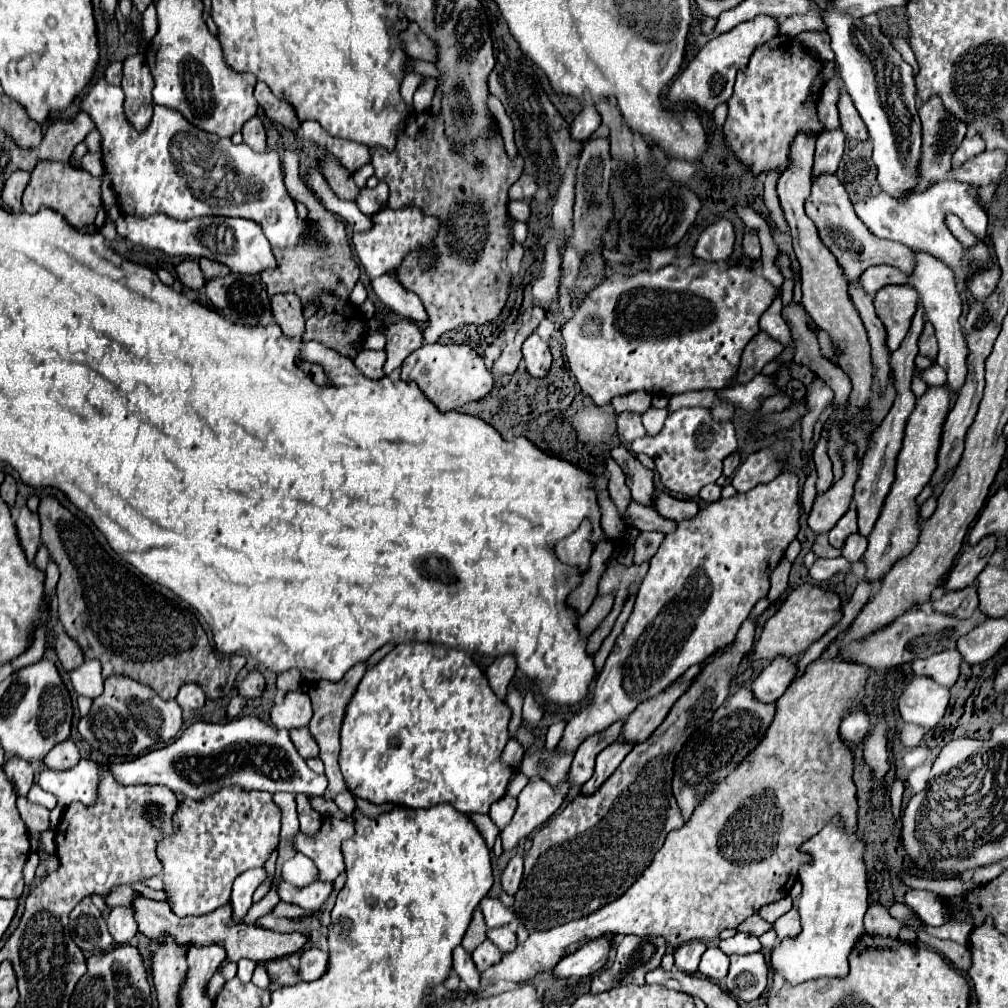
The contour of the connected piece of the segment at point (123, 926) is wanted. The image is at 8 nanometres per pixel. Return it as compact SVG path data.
M117 906L109 912L107 926L111 936L115 938L117 944L129 942L139 930L137 930L137 920L133 920L133 906Z

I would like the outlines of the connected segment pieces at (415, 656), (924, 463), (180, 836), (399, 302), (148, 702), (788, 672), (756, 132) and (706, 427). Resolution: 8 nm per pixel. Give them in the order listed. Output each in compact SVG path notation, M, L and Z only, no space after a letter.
M405 642L395 646L375 668L367 670L361 684L357 686L357 692L353 694L349 706L347 706L347 714L341 726L341 754L339 754L339 768L349 784L349 790L363 798L369 800L373 804L383 804L383 802L395 802L395 804L403 804L403 806L411 806L411 808L431 808L435 804L451 804L455 810L469 814L469 812L479 812L479 814L487 814L489 806L493 802L497 802L503 794L505 794L505 786L513 774L511 768L503 766L499 762L499 754L507 742L507 724L511 718L511 708L497 700L495 692L491 690L485 674L475 666L473 658L463 652L463 650L447 650L439 644L431 644L431 642Z
M929 386L927 392L921 398L917 398L917 406L913 414L909 416L909 422L905 428L903 448L897 456L897 478L891 486L889 496L885 498L879 520L875 522L875 528L869 534L869 546L863 556L867 566L865 578L869 580L881 580L883 574L889 570L889 566L893 566L893 562L909 554L909 550L913 550L913 546L917 544L917 522L919 522L917 510L919 508L915 504L915 498L931 480L931 474L937 466L941 426L947 412L949 412L949 390L945 386L939 386L939 388Z
M227 786L219 790L215 796L195 802L185 798L179 804L175 814L175 822L179 830L175 836L163 840L157 848L157 858L163 862L163 880L165 892L169 894L169 904L177 916L203 916L213 912L219 906L225 906L231 896L231 884L235 876L249 868L259 868L269 858L271 850L279 844L281 830L281 808L273 802L271 794L265 792L243 792L237 786Z
M379 276L371 282L377 298L387 306L391 308L393 312L401 314L401 316L407 316L407 318L413 318L413 320L427 320L427 312L425 312L425 306L423 302L419 300L419 296L407 288L403 288L399 282L395 282L393 278L385 278L385 276Z
M109 676L105 692L93 700L85 718L79 720L79 734L93 748L109 756L137 756L157 742L169 742L181 730L183 716L175 700L161 700L149 686L129 676Z
M777 656L765 670L759 674L759 678L751 684L753 694L761 702L775 702L783 696L787 686L793 682L797 674L797 664L791 662L785 656Z
M775 36L763 46L757 46L747 68L737 72L735 90L727 102L729 114L723 130L727 146L733 148L735 156L747 164L753 174L761 176L771 168L779 168L783 172L787 168L789 144L797 136L799 128L811 130L813 134L821 132L815 104L803 104L809 90L821 86L817 72L819 62L809 56L807 48L797 42L797 38L789 36Z
M681 408L669 414L657 436L645 436L631 444L631 452L645 452L655 460L655 468L665 488L695 498L705 484L715 482L723 472L723 458L737 450L737 434L733 422L717 422L709 408Z

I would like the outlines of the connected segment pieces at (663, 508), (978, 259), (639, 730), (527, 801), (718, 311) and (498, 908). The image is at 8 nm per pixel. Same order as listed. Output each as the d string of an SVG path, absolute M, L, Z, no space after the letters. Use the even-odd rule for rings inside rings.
M657 492L655 494L655 510L659 514L663 514L665 518L681 522L681 520L695 518L701 508L695 500L679 500L679 498L673 498L665 492Z
M955 178L935 182L933 186L929 186L927 192L913 194L905 202L897 202L889 198L885 192L881 192L875 198L857 202L855 212L875 236L901 242L911 250L925 250L925 254L933 254L933 258L941 258L943 262L947 262L947 266L953 268L955 278L963 286L963 290L967 290L965 284L973 274L977 274L979 270L987 270L991 266L993 258L987 244L983 242L983 238L987 236L987 214L977 206L973 196L967 194L967 186L963 182L957 182ZM947 214L957 214L963 226L975 236L979 236L981 242L977 242L975 246L961 246L961 242L953 238L949 226L945 226Z
M683 682L679 686L671 686L671 688L663 690L659 696L641 702L629 714L629 718L625 720L623 732L621 732L621 740L629 742L629 744L645 742L655 732L655 728L665 720L667 712L675 704L675 700L689 688L689 684L691 682Z
M531 780L519 794L519 806L515 810L513 820L501 832L503 852L513 850L521 838L527 838L551 814L555 814L567 790L567 780L563 780L559 788L551 788L545 780Z
M705 262L705 264L691 264L687 268L677 268L677 266L665 266L657 272L637 272L631 278L623 280L623 282L603 282L599 284L595 290L591 290L587 294L587 298L575 306L575 314L573 318L563 326L563 340L565 340L565 356L567 356L567 364L569 370L575 374L581 390L585 394L589 394L593 398L593 402L597 406L607 406L611 404L613 398L617 396L625 396L637 390L645 390L651 396L675 396L675 394L683 394L689 390L703 390L703 388L711 388L711 390L719 390L725 388L729 378L733 378L737 374L739 368L739 358L743 348L747 346L747 342L759 332L759 316L771 306L773 298L775 298L777 290L761 276L761 272L757 270L749 270L743 266L727 266L727 268L719 268L715 262ZM587 320L597 320L599 322L599 332L597 334L585 334L583 332L583 324Z
M483 898L481 904L479 904L483 916L485 916L485 922L487 922L487 928L499 928L499 926L507 926L515 920L515 912L511 908L505 908L499 898Z

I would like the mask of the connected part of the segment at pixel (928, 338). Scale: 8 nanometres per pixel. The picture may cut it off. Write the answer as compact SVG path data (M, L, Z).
M925 322L925 330L919 338L919 354L931 358L933 362L937 360L937 338L935 338L935 330L931 326L931 322Z

